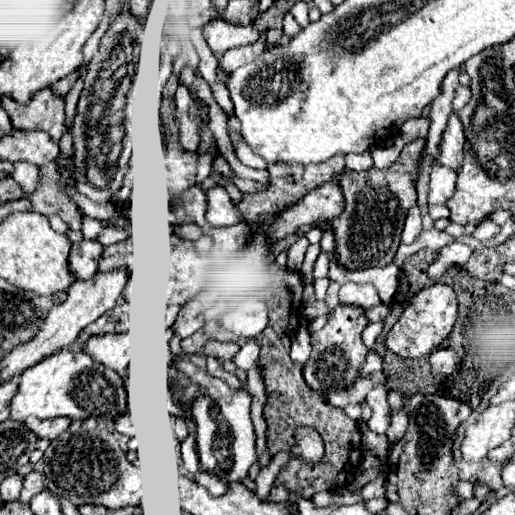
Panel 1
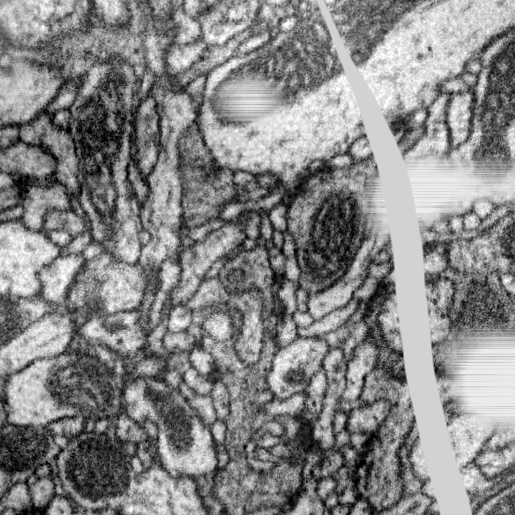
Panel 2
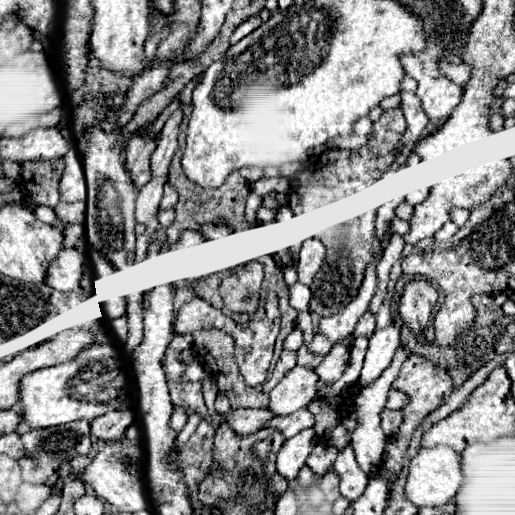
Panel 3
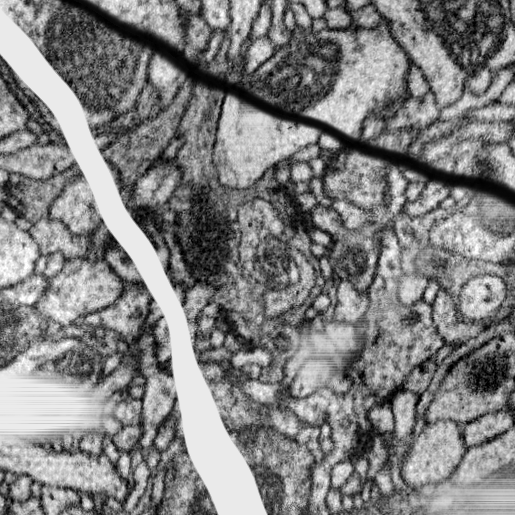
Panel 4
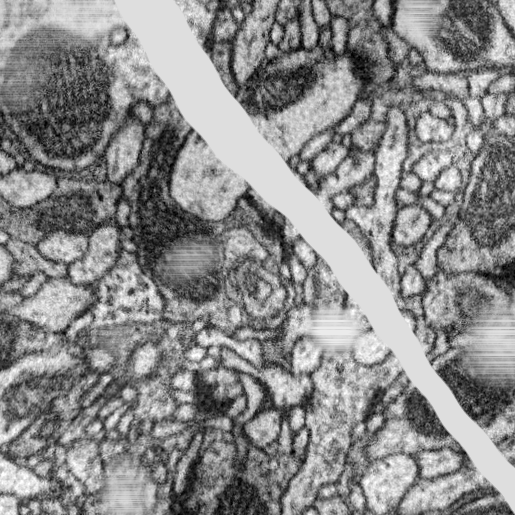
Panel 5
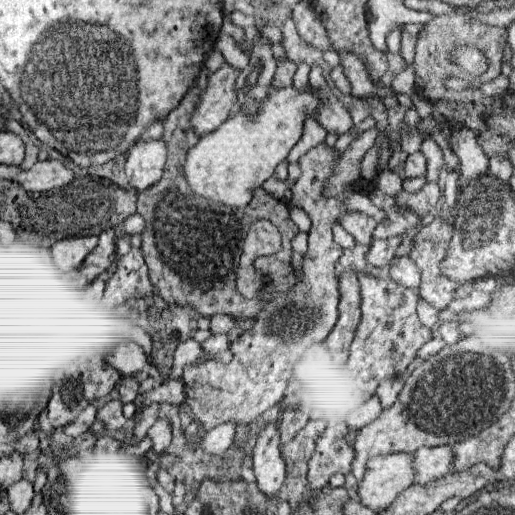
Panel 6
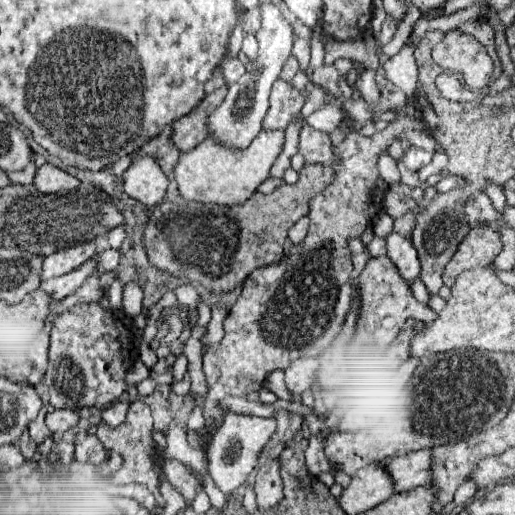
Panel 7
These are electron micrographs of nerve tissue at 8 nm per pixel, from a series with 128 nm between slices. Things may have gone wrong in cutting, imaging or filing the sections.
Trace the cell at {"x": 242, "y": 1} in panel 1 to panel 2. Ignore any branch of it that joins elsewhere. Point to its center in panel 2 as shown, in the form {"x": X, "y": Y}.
{"x": 233, "y": 17}

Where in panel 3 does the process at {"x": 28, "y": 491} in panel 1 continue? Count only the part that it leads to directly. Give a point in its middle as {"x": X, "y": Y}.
{"x": 46, "y": 512}

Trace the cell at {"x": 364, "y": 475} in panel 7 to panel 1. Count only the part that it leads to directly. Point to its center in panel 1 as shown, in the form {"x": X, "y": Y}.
{"x": 492, "y": 429}

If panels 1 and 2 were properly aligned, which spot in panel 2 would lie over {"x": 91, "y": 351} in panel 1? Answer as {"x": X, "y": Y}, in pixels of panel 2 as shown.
{"x": 88, "y": 356}

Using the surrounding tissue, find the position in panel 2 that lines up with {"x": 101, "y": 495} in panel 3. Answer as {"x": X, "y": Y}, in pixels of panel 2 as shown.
{"x": 70, "y": 491}

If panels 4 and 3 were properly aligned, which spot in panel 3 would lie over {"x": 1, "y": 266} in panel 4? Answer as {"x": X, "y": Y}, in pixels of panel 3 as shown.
{"x": 15, "y": 255}

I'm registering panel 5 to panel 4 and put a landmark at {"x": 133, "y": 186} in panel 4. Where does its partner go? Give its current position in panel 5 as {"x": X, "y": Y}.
{"x": 99, "y": 213}

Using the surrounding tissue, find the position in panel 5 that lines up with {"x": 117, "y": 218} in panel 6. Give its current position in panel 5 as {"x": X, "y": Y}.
{"x": 101, "y": 229}

